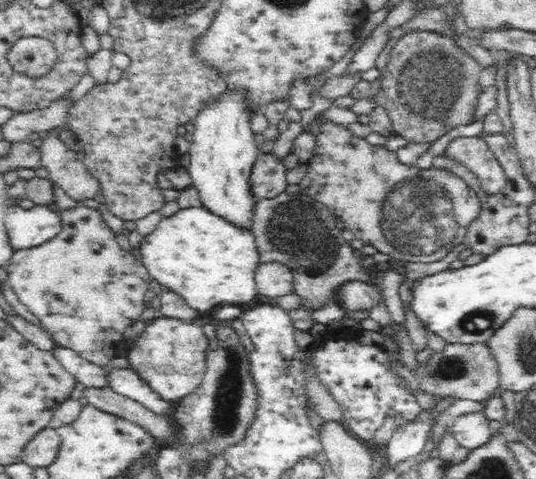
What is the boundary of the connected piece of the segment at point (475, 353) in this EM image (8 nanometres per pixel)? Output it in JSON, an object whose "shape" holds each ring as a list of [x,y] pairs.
{"shape":[[[388,335],[382,342],[382,349],[388,355],[389,371],[401,380],[412,396],[426,392],[437,398],[450,395],[458,399],[485,401],[499,388],[499,370],[492,350],[486,344],[445,344],[440,354],[432,354],[425,361],[420,361],[416,368],[408,368],[400,360],[400,346],[394,337]]]}

